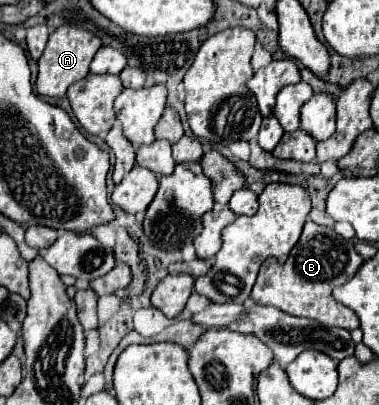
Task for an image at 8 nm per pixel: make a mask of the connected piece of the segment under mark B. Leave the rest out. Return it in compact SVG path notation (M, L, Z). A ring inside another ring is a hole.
M306 221L300 241L290 251L286 263L278 263L276 259L266 259L260 267L256 285L250 293L252 303L258 305L272 305L280 311L294 315L294 317L312 317L330 327L342 329L358 329L360 321L354 311L336 303L332 299L332 289L336 285L346 283L354 277L358 267L362 265L362 257L356 253L352 241L342 239L328 227L316 225L314 221Z

